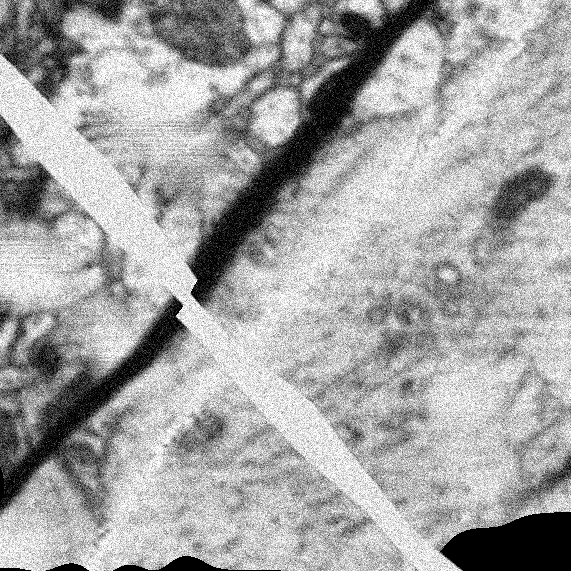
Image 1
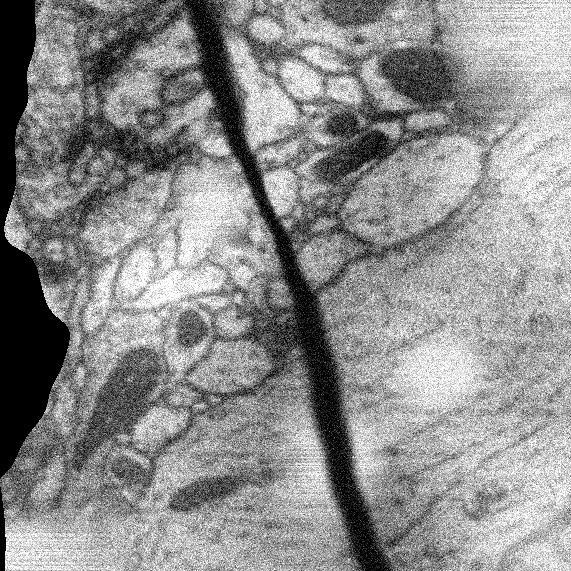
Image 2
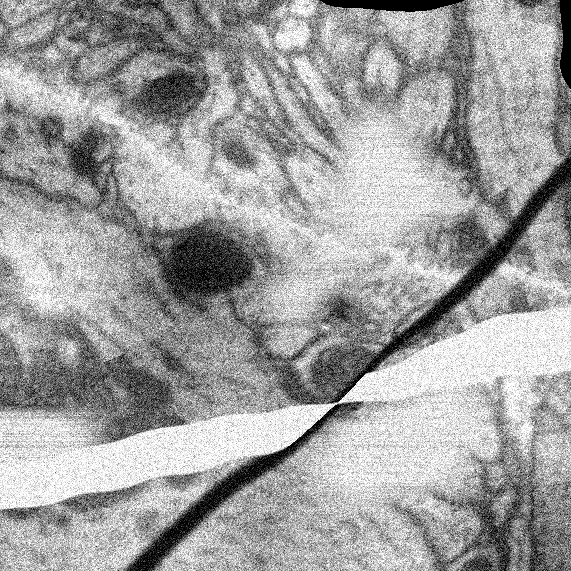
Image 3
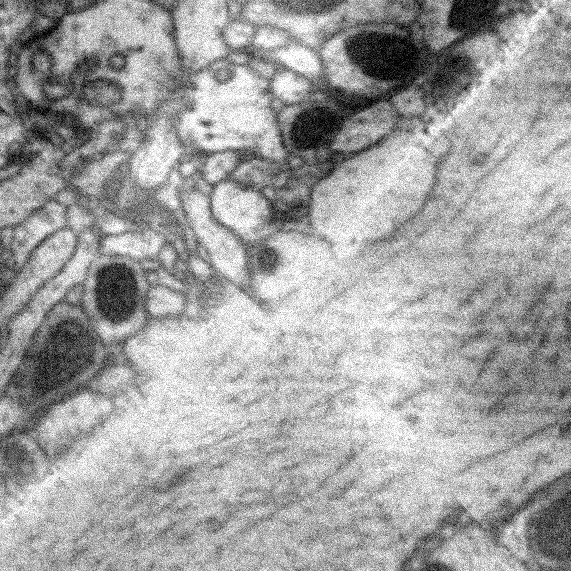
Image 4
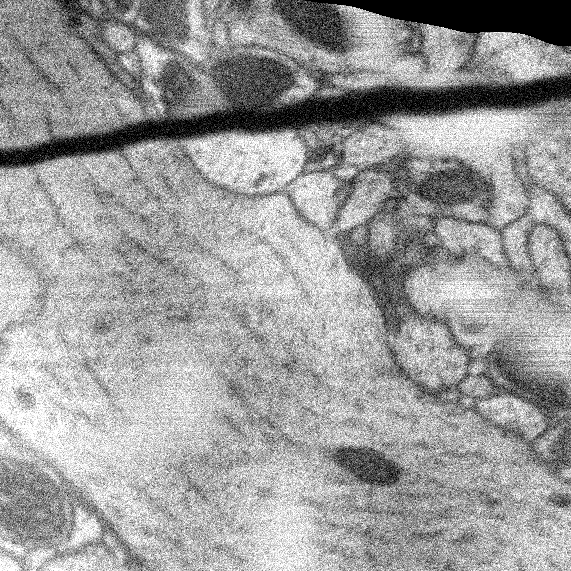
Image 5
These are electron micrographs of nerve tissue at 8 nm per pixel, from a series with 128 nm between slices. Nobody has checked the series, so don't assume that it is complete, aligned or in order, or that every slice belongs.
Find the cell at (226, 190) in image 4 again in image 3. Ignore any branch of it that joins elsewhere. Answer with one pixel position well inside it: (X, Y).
(323, 189)

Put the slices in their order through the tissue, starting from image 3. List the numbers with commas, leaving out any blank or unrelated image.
3, 1, 2, 5, 4

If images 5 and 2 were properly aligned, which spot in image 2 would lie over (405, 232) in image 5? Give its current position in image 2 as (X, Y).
(257, 285)

